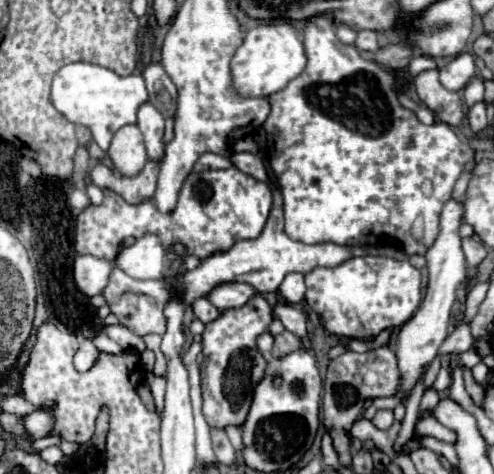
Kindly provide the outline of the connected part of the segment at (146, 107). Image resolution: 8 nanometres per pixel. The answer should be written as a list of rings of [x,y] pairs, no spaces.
[[[144,102],[138,108],[136,124],[144,134],[148,158],[156,158],[156,162],[160,162],[160,154],[164,154],[164,144],[162,144],[164,118],[162,118],[162,114],[150,102]]]

